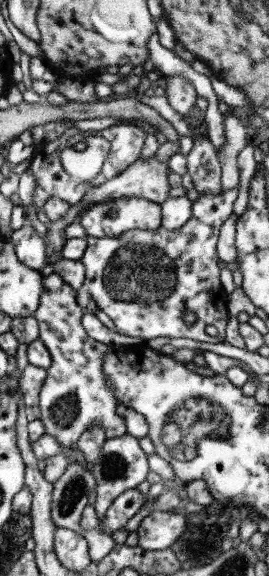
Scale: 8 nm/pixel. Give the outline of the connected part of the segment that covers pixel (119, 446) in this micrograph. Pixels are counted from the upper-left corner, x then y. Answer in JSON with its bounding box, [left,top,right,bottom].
[91,433,148,535]

